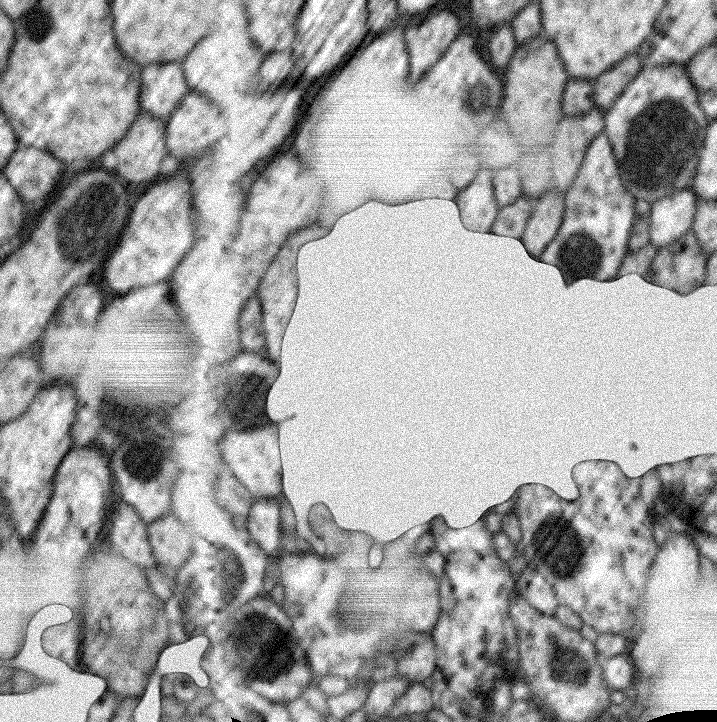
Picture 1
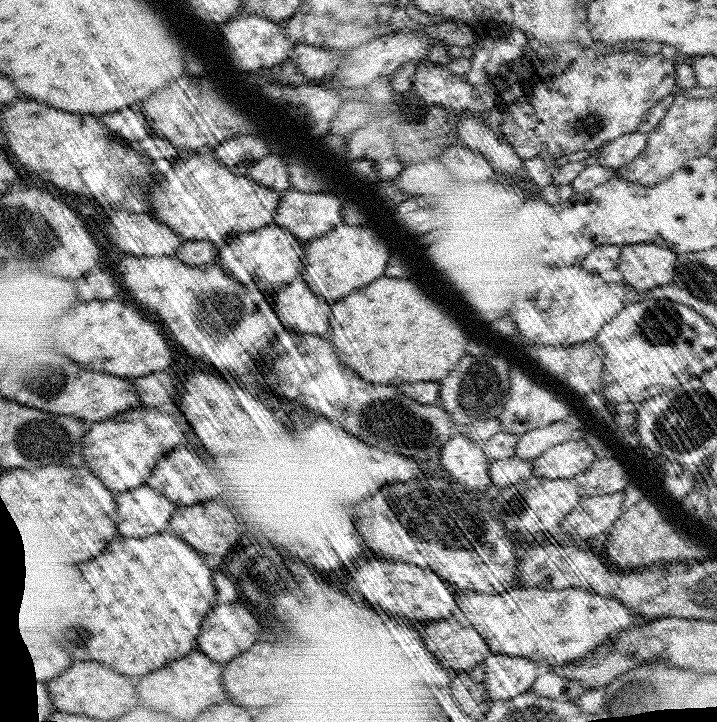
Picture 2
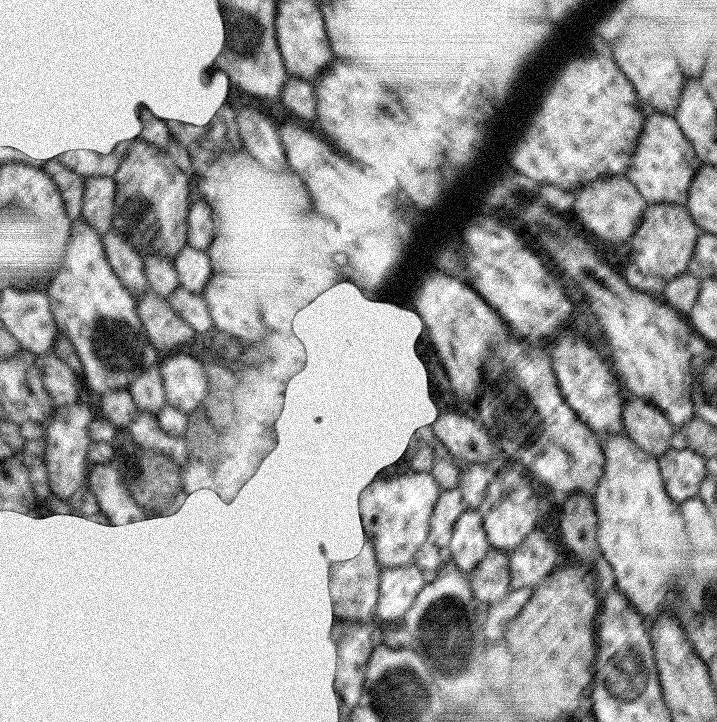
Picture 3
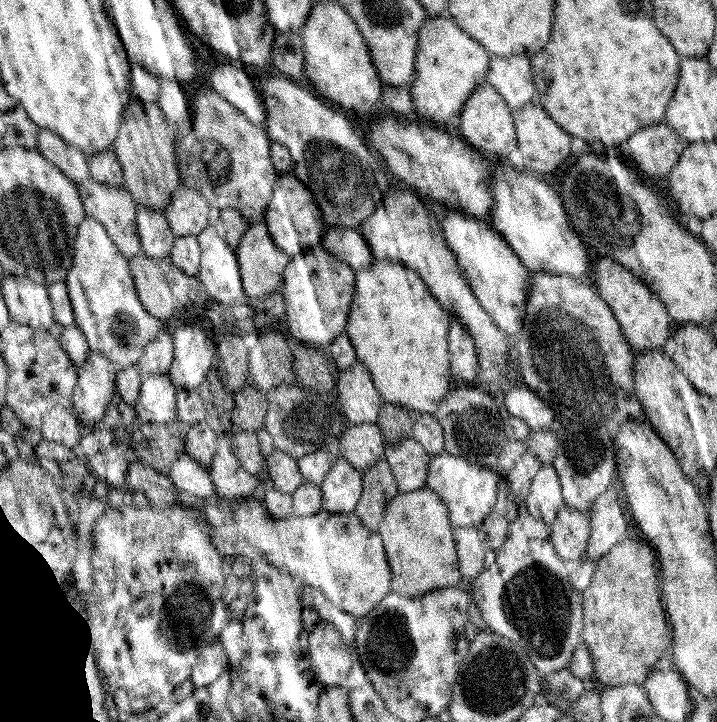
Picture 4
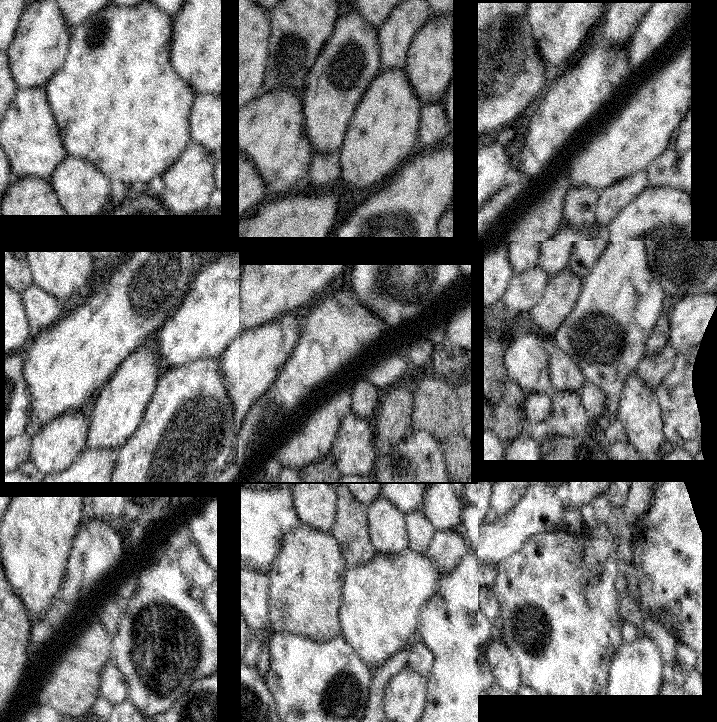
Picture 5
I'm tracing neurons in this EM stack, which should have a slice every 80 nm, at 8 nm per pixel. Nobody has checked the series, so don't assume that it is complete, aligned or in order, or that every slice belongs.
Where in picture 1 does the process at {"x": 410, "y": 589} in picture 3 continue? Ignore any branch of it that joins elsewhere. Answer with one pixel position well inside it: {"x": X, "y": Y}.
{"x": 263, "y": 519}

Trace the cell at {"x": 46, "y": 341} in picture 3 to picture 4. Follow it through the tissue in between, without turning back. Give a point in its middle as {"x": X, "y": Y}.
{"x": 28, "y": 302}

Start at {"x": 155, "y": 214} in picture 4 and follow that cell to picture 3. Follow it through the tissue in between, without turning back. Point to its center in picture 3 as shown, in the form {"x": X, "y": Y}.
{"x": 161, "y": 275}

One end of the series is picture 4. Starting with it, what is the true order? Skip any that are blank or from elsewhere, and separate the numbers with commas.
4, 1, 5, 2, 3

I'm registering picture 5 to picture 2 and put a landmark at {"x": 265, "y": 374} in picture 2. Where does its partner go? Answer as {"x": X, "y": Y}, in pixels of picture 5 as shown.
{"x": 331, "y": 310}

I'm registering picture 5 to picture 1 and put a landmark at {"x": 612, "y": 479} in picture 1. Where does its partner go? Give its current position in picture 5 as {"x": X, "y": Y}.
{"x": 593, "y": 565}

